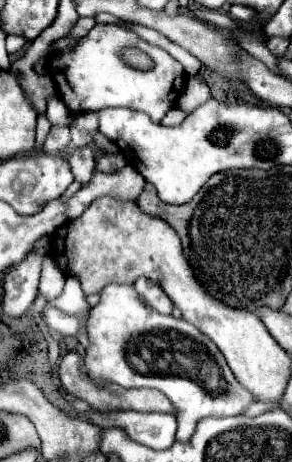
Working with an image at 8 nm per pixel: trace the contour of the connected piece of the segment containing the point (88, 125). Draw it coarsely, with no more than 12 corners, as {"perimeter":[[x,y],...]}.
{"perimeter":[[81,113],[70,126],[71,147],[91,143],[97,113]]}

